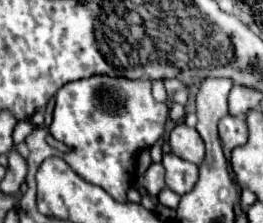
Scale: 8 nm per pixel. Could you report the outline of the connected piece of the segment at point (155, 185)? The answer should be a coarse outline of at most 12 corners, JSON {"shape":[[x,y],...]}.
{"shape":[[162,163],[150,165],[144,175],[138,177],[142,189],[150,195],[166,187]]}

